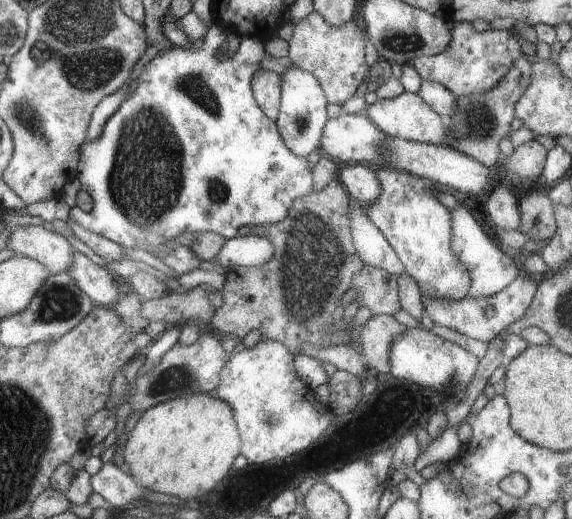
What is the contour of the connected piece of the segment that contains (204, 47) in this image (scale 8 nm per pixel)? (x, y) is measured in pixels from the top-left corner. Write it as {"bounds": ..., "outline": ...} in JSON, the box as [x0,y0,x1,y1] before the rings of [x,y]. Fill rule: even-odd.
{"bounds":[16,23,314,256],"outline":[[[214,23],[208,29],[202,42],[195,48],[174,47],[160,52],[148,65],[144,66],[144,70],[136,79],[136,84],[138,84],[136,90],[128,95],[128,98],[120,104],[118,110],[107,120],[107,123],[102,127],[100,136],[96,140],[82,144],[78,180],[80,180],[81,188],[92,197],[93,207],[90,212],[85,213],[79,209],[72,210],[63,198],[32,203],[16,212],[19,215],[38,216],[44,222],[60,223],[62,225],[70,216],[86,230],[99,234],[125,249],[153,250],[156,256],[160,254],[160,246],[174,244],[174,238],[183,232],[216,233],[223,235],[224,238],[231,239],[240,235],[239,230],[243,226],[275,225],[283,221],[289,215],[291,205],[294,204],[296,199],[306,196],[314,190],[314,172],[307,165],[307,159],[300,158],[287,146],[275,119],[271,119],[267,115],[255,98],[254,87],[251,82],[261,68],[261,60],[266,53],[266,43],[255,35],[243,36],[238,50],[231,57],[226,58],[226,60],[218,60],[216,58],[217,49],[226,38],[226,31]]]}

